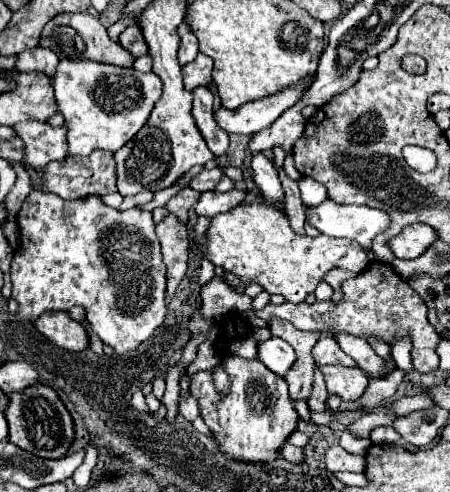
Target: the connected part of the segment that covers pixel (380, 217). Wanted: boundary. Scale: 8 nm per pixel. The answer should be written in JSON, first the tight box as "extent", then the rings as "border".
{"extent":[311,200,391,252],"border":[[[325,200],[325,204],[311,208],[311,224],[327,236],[357,240],[365,252],[371,250],[373,238],[383,234],[391,218],[387,212],[369,208],[369,206],[341,206],[333,200]]]}

